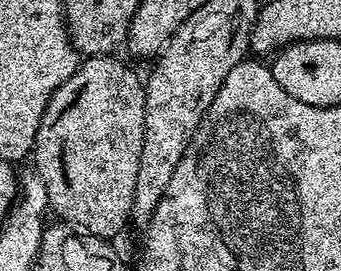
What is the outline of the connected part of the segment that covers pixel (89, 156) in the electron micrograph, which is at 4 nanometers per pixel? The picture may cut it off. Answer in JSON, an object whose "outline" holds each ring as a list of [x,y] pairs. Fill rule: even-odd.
{"outline":[[[90,56],[79,61],[76,72],[52,92],[48,108],[40,120],[32,151],[33,169],[44,180],[48,192],[49,209],[58,213],[61,221],[77,226],[98,238],[114,237],[131,221],[136,196],[136,172],[140,172],[140,152],[144,144],[144,112],[146,87],[114,56]]]}

